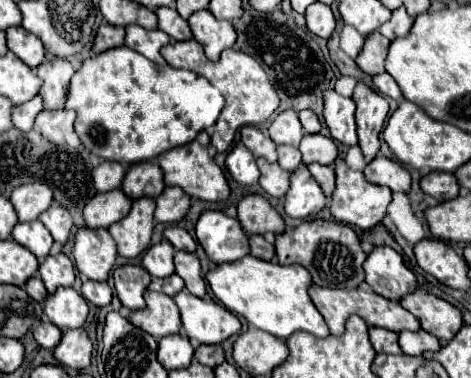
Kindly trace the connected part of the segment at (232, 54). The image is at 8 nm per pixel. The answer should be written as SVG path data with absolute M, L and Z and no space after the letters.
M225 49L221 53L221 59L215 63L213 85L225 97L225 107L211 131L211 145L217 149L217 153L223 153L231 145L233 135L239 127L259 125L259 123L267 121L273 115L273 111L279 107L279 97L277 97L273 85L269 83L263 67L247 53L241 53L235 49Z

